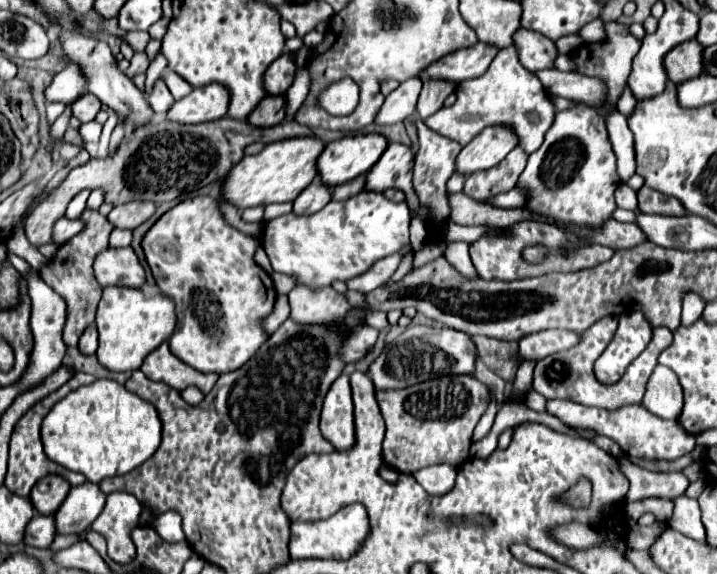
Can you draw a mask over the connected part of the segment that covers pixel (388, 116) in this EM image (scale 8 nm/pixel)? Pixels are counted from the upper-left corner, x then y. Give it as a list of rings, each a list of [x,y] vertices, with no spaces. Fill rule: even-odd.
[[[410,78],[402,82],[384,102],[384,106],[378,112],[376,124],[396,124],[408,118],[416,110],[418,94],[420,94],[422,82],[420,78]]]

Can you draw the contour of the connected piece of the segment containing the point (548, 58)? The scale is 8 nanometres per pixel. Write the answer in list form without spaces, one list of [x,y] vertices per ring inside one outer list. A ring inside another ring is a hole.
[[[520,28],[514,34],[514,44],[520,52],[520,62],[530,72],[554,68],[554,60],[558,56],[556,44],[548,38],[542,38],[542,34],[534,34],[532,30]]]

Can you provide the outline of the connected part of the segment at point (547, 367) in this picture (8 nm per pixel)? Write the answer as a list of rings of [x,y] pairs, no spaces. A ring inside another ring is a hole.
[[[614,315],[600,318],[594,326],[590,326],[590,330],[586,330],[582,334],[580,344],[576,344],[570,350],[564,350],[564,352],[558,352],[558,354],[538,360],[538,364],[534,368],[534,390],[542,392],[542,396],[546,396],[546,398],[572,400],[572,402],[578,402],[584,406],[596,406],[596,408],[604,408],[604,410],[616,410],[622,406],[640,404],[644,390],[646,390],[646,382],[658,364],[658,354],[662,354],[662,350],[666,350],[666,346],[670,346],[670,342],[672,342],[672,332],[668,328],[654,328],[652,342],[630,364],[624,378],[618,384],[602,386],[594,376],[594,362],[598,360],[598,354],[602,354],[606,350],[608,342],[612,340],[618,327],[618,321],[618,316]]]

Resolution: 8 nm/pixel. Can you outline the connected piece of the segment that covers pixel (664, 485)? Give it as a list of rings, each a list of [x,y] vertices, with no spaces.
[[[626,456],[618,460],[622,474],[628,478],[630,486],[630,497],[626,497],[625,502],[629,503],[638,500],[638,498],[678,498],[684,494],[688,488],[688,478],[684,472],[650,472],[634,462],[630,462]]]

